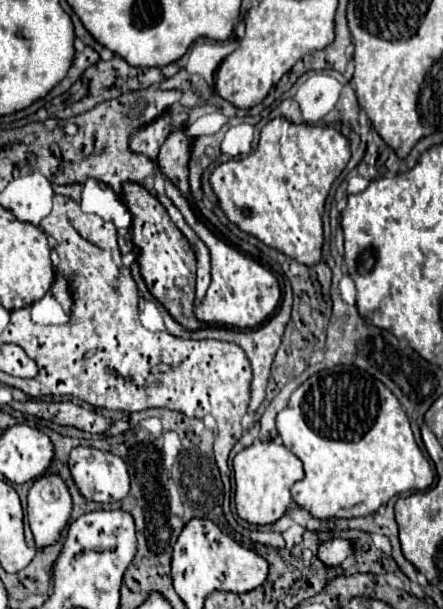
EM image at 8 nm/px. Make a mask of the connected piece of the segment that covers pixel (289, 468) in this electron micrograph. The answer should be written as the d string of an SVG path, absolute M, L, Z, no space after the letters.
M256 440L252 446L234 456L232 468L236 480L236 512L250 524L274 524L276 520L280 520L292 504L290 488L294 486L294 482L304 478L302 462L278 440Z

